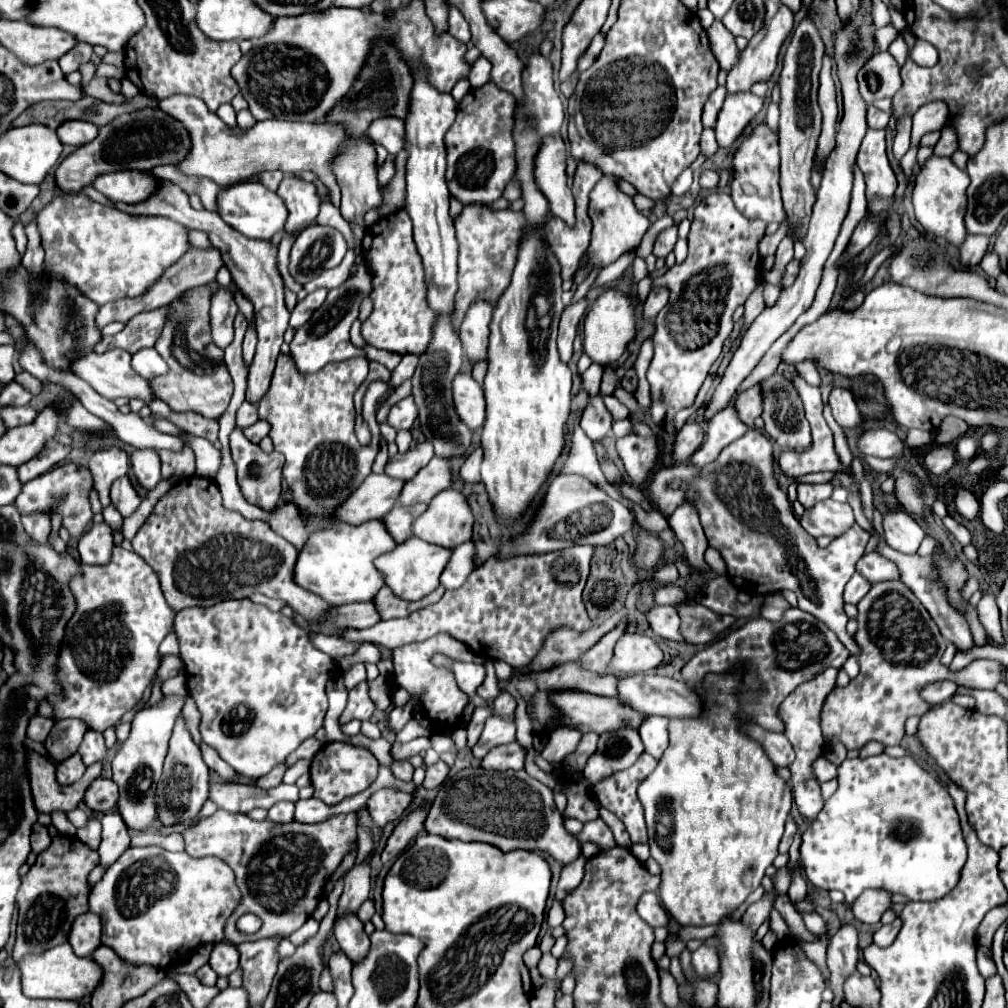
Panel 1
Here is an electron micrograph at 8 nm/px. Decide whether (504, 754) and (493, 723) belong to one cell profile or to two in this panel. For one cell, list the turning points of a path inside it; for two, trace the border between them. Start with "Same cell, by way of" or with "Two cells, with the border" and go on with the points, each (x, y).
Two cells, with the border (479, 761), (483, 760), (487, 756), (487, 753), (491, 751), (491, 749), (494, 749), (499, 745), (506, 745), (507, 743), (516, 742)

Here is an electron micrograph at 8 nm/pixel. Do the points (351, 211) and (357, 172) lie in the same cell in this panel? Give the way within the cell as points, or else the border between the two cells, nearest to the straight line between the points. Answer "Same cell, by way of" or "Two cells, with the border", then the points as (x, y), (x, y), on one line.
Same cell, by way of (350, 208), (346, 192)

